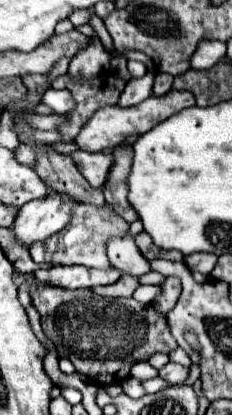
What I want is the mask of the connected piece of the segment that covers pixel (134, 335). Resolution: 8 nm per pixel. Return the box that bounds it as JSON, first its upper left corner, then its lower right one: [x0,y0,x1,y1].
[23,274,177,386]

